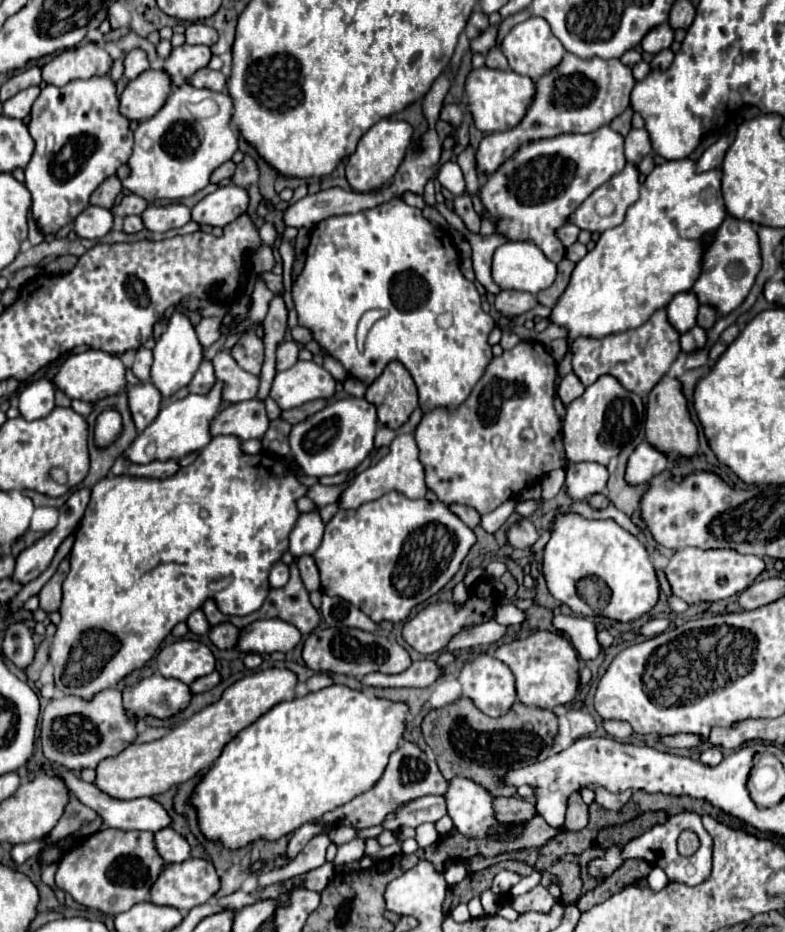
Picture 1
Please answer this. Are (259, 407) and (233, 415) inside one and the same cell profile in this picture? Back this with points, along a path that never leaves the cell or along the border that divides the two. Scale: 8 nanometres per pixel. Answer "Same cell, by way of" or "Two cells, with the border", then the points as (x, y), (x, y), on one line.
Same cell, by way of (246, 411)

